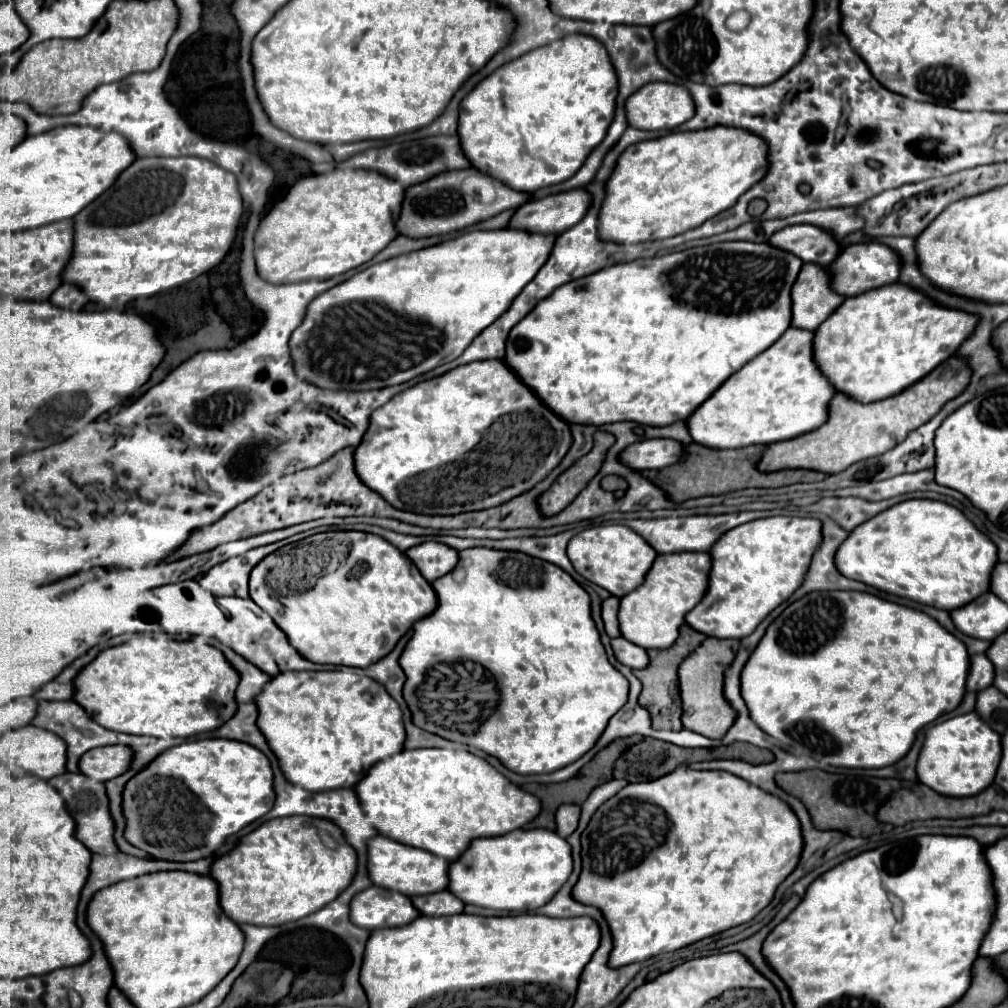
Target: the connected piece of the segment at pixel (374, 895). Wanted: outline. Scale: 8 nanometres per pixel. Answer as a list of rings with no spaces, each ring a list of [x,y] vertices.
[[[370,886],[354,896],[350,904],[350,920],[360,928],[396,928],[406,926],[420,914],[406,894]]]

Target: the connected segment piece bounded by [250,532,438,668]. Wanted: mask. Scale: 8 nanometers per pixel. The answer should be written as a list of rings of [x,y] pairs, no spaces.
[[[344,532],[344,538],[350,542],[346,558],[336,570],[322,576],[312,588],[300,594],[276,596],[268,592],[268,558],[274,558],[274,554],[266,556],[250,574],[250,598],[272,616],[272,620],[288,634],[290,644],[300,650],[306,660],[316,664],[366,668],[388,656],[414,622],[432,614],[438,606],[438,598],[432,584],[420,574],[414,562],[384,538],[366,532]]]

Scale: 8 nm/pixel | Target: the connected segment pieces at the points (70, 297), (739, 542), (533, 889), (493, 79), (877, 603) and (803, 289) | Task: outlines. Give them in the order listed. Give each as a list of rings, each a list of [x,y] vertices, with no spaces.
[[[60,284],[60,288],[50,296],[50,302],[58,304],[58,306],[66,306],[70,310],[80,310],[86,302],[88,302],[88,294],[84,290],[80,290],[74,284]]]
[[[772,516],[728,530],[710,550],[710,588],[686,622],[714,638],[746,638],[804,582],[812,554],[822,542],[822,522],[816,518]]]
[[[546,828],[514,830],[506,836],[474,840],[470,848],[450,864],[448,890],[466,904],[510,912],[534,912],[554,898],[572,874],[572,868],[572,848],[566,838]]]
[[[568,34],[562,40],[556,40],[552,44],[546,44],[542,48],[536,48],[524,56],[520,56],[516,62],[510,62],[506,66],[500,66],[494,74],[490,74],[488,78],[484,78],[460,104],[460,120],[458,120],[458,134],[462,138],[462,150],[466,150],[466,154],[470,154],[470,162],[474,162],[476,170],[482,170],[486,174],[494,177],[504,184],[508,184],[510,188],[518,190],[518,192],[536,192],[544,186],[552,186],[558,182],[564,182],[568,178],[572,178],[576,174],[576,170],[584,164],[584,160],[588,158],[588,154],[604,140],[608,126],[612,124],[614,116],[614,108],[616,108],[616,96],[618,96],[618,76],[616,70],[610,62],[610,56],[606,52],[606,48],[592,36],[586,34]]]
[[[834,590],[834,592],[812,592],[804,598],[790,604],[766,630],[764,638],[756,646],[756,650],[750,654],[750,660],[746,662],[742,670],[742,698],[750,710],[750,718],[756,722],[758,728],[762,728],[768,736],[780,740],[786,746],[796,748],[800,754],[806,754],[818,762],[830,764],[830,766],[844,766],[844,768],[884,768],[900,758],[904,758],[916,738],[916,732],[934,722],[940,714],[952,712],[966,694],[966,678],[970,668],[970,656],[966,650],[966,644],[946,632],[934,618],[928,614],[900,606],[888,600],[882,600],[868,592],[854,592],[854,590]]]
[[[804,264],[790,292],[792,320],[790,326],[802,330],[816,330],[838,304],[842,296],[830,288],[830,272],[822,266]]]

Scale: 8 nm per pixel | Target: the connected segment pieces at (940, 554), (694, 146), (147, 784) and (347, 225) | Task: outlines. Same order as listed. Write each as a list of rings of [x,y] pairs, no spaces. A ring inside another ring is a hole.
[[[906,500],[886,510],[886,514],[878,514],[878,518],[870,518],[866,526],[858,526],[858,530],[854,530],[840,546],[836,562],[838,570],[842,570],[842,574],[848,578],[950,612],[958,606],[966,606],[966,602],[972,602],[978,598],[978,594],[990,590],[992,570],[998,564],[998,550],[996,544],[982,534],[958,508],[934,500]]]
[[[712,126],[638,142],[624,150],[606,184],[600,236],[634,244],[692,230],[734,206],[754,182],[762,180],[768,168],[768,144],[744,128]]]
[[[204,738],[190,740],[174,750],[160,754],[146,770],[134,776],[124,788],[124,814],[126,814],[126,840],[154,858],[188,862],[208,858],[214,850],[232,834],[262,818],[272,810],[276,800],[274,794],[274,772],[270,760],[258,748],[226,738]]]
[[[362,168],[332,170],[298,180],[286,198],[274,204],[258,226],[258,234],[254,236],[258,274],[266,278],[266,282],[286,284],[298,280],[326,280],[366,264],[398,236],[394,216],[400,216],[404,192],[406,186],[394,182],[392,178]]]

